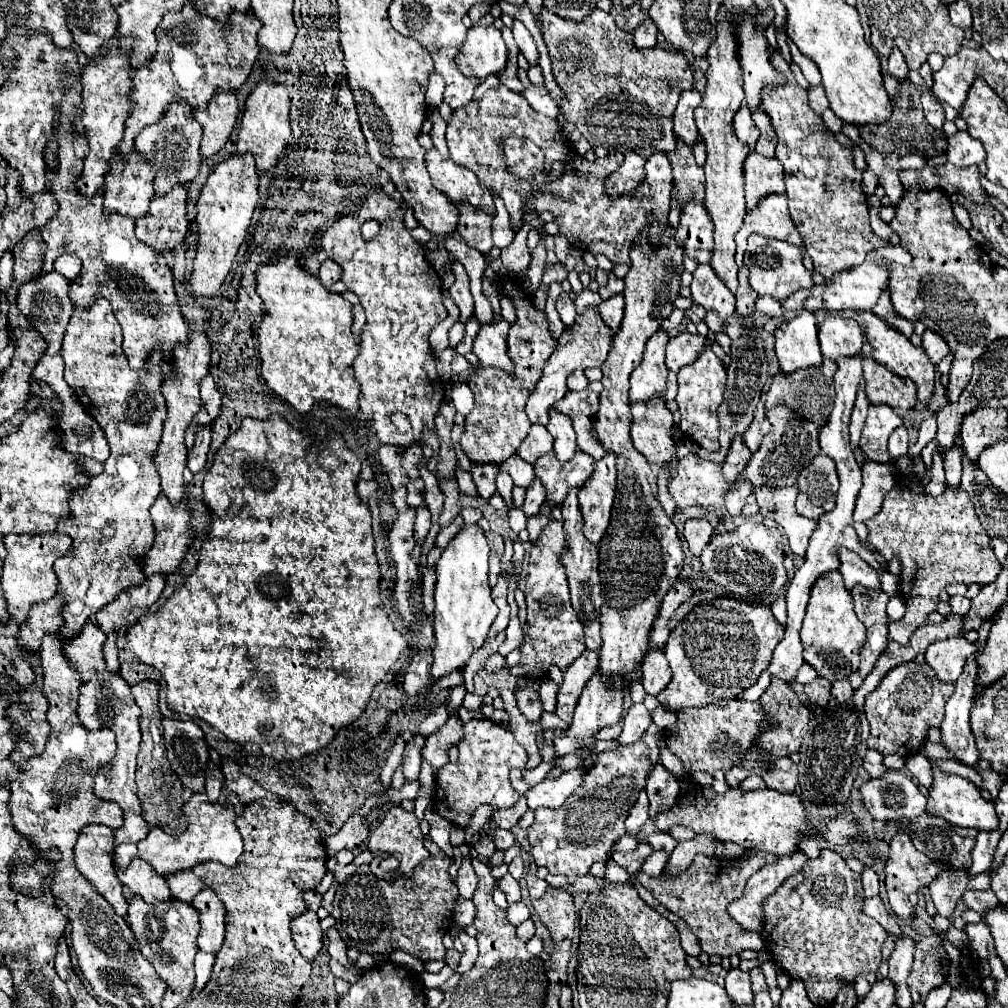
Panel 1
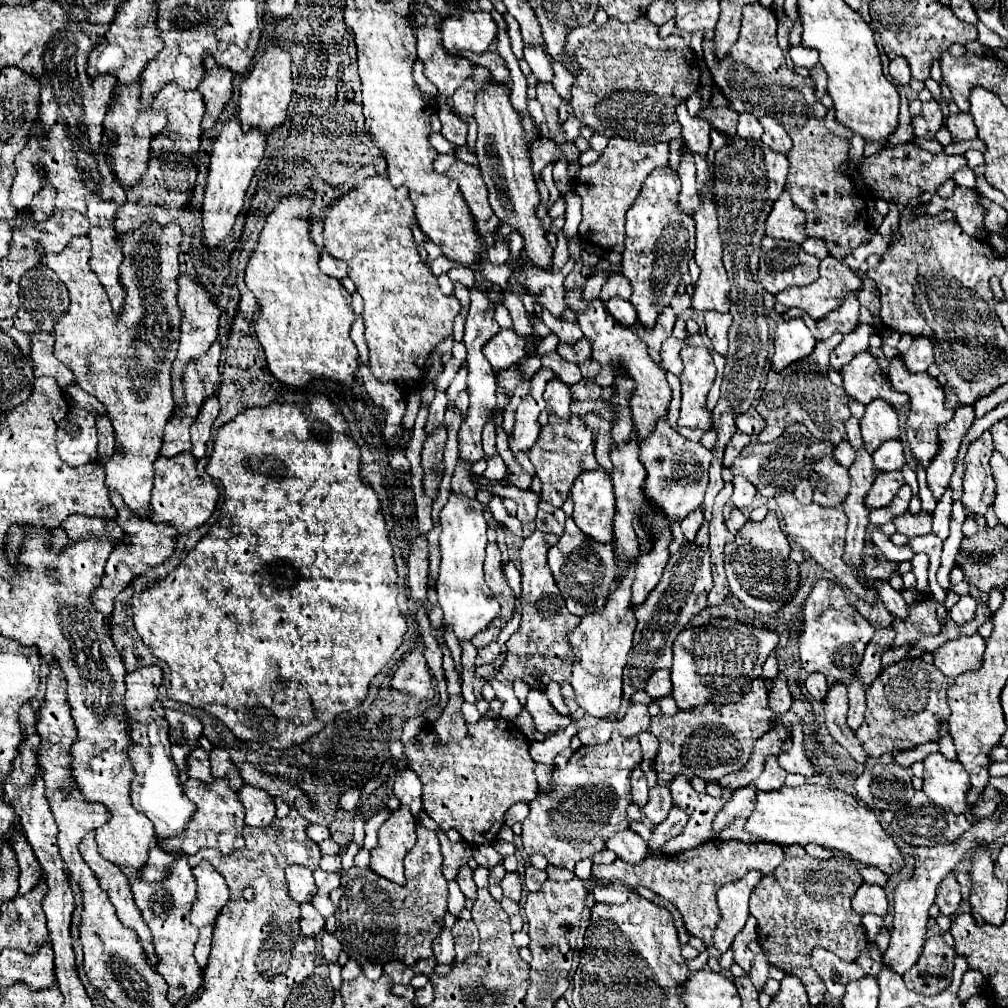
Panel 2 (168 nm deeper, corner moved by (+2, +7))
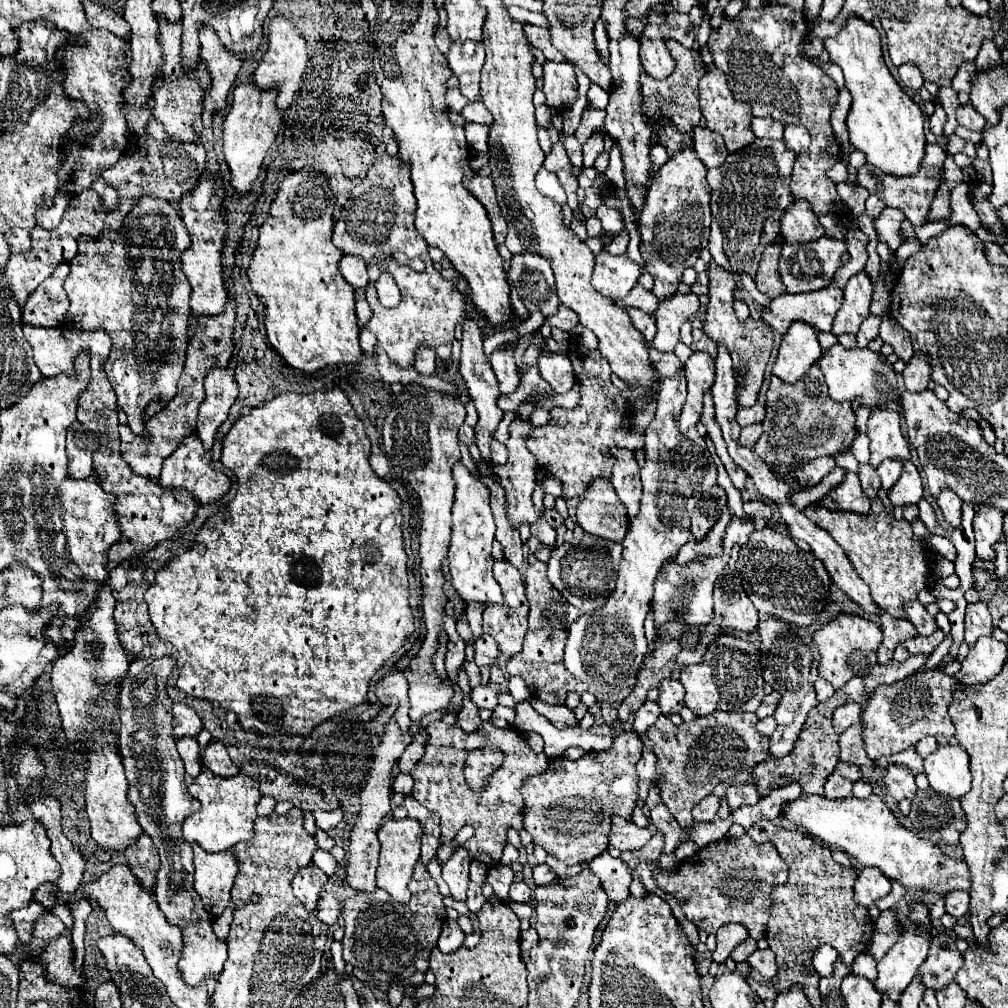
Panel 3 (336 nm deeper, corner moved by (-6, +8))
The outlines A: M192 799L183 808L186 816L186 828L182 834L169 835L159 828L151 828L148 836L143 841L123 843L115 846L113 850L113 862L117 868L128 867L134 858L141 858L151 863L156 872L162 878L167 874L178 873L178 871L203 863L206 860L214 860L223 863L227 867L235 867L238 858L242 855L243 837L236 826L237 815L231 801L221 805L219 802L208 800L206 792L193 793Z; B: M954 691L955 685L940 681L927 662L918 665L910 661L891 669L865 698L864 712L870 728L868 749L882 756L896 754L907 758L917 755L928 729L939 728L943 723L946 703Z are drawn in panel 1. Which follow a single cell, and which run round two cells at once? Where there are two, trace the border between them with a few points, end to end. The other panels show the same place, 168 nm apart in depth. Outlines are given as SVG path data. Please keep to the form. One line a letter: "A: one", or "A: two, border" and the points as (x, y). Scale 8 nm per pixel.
A: one
B: one

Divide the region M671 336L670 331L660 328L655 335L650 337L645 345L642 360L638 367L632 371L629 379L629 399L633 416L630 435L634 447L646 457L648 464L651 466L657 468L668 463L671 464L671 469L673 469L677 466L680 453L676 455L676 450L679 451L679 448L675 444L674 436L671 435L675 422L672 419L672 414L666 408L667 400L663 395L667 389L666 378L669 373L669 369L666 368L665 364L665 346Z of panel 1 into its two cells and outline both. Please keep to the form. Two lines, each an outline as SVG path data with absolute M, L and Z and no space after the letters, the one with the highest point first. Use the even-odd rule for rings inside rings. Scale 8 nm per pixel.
M660 328L645 345L642 360L630 377L631 404L665 393L669 369L665 364L665 346L672 333Z
M663 394L654 395L647 400L631 404L633 423L630 435L634 447L653 467L671 464L677 466L680 453L671 430L675 427L672 414L666 408L667 400Z

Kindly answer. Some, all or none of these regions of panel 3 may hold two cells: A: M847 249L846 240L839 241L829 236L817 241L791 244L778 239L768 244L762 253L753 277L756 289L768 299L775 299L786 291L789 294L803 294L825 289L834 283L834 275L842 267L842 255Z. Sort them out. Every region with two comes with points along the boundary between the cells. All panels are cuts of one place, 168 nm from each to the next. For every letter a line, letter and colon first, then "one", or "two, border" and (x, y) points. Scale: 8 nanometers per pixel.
A: two, border (783, 242), (778, 259), (778, 270), (786, 290)

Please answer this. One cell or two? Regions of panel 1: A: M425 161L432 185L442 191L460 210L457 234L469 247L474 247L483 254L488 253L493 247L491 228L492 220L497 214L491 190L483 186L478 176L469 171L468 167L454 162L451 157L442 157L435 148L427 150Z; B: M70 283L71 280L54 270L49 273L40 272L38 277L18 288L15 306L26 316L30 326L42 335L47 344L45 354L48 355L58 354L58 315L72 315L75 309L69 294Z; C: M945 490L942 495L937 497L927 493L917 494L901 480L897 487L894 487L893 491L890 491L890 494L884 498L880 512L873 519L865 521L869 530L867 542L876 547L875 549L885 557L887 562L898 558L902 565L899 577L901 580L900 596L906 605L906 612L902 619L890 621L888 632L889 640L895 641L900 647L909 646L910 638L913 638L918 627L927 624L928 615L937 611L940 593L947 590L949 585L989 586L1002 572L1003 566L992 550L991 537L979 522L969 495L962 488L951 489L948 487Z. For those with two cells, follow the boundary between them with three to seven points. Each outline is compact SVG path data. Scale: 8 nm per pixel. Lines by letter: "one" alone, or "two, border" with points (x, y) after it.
A: two, border (456, 204), (468, 203), (483, 210), (492, 218)
B: one
C: one

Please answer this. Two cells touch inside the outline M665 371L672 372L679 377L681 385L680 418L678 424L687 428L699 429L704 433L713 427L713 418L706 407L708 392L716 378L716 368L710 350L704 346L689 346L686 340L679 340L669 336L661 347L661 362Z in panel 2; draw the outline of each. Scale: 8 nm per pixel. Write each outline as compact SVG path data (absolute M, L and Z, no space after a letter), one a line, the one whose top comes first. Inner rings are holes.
M669 336L666 341L663 342L661 347L661 366L665 371L672 372L677 377L680 376L683 369L682 359L680 357L680 351L688 345L686 340L679 340L674 336Z
M686 346L680 351L683 363L680 418L678 424L704 433L713 427L713 418L706 407L708 392L716 378L716 368L710 350L704 346Z

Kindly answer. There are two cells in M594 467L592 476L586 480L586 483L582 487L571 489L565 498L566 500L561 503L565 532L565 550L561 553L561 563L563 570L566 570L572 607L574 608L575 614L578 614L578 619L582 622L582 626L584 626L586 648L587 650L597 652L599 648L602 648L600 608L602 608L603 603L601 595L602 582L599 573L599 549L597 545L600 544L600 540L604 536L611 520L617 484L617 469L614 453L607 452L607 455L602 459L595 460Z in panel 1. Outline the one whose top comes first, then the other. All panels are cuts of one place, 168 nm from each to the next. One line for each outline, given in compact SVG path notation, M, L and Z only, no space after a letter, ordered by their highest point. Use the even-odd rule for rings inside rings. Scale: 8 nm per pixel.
M607 452L602 459L595 460L592 476L579 487L578 503L583 517L583 534L591 544L598 545L611 520L613 501L617 484L617 469L614 453Z
M579 488L571 489L565 498L566 500L561 503L565 532L565 550L561 553L561 563L563 570L566 570L572 607L575 614L578 614L582 626L584 626L586 648L597 652L599 648L602 648L600 608L602 608L603 603L602 582L599 573L599 549L597 545L591 544L584 537L582 531L583 517L577 498L578 492Z

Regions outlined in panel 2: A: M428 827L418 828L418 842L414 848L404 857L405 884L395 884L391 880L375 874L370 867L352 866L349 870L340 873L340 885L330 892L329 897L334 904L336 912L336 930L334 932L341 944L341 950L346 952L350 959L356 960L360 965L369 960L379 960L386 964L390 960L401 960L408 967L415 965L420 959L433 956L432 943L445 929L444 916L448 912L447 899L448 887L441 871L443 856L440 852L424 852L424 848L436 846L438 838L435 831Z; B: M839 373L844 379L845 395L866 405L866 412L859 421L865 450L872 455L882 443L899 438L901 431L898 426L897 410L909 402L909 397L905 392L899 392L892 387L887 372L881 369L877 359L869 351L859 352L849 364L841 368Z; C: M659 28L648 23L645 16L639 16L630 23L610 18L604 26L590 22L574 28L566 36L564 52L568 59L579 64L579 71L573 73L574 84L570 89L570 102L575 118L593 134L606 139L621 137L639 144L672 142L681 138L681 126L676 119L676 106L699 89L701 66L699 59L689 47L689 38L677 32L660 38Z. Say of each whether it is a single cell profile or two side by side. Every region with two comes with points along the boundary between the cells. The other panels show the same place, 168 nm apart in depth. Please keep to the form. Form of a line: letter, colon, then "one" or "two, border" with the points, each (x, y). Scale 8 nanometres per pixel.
A: one
B: two, border (866, 405), (876, 398), (881, 398), (891, 403), (897, 409)
C: one

